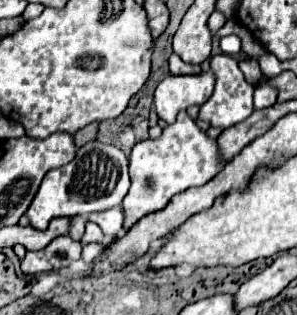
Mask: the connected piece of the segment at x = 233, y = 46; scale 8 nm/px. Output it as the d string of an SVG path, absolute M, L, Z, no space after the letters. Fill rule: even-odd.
M224 36L222 40L220 40L220 50L224 52L224 54L228 54L228 56L232 56L232 54L238 54L240 52L240 40L238 40L238 36Z

